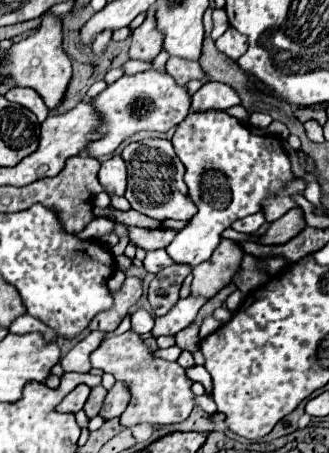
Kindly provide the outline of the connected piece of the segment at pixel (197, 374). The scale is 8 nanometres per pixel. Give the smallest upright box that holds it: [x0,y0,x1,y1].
[186,366,212,396]

